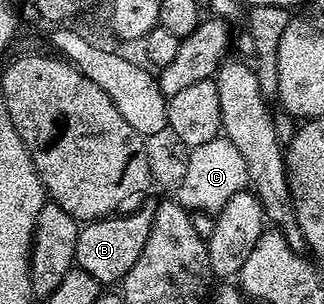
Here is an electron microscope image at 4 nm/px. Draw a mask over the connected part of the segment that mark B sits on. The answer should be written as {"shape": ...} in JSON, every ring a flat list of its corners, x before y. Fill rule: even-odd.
{"shape":[[150,203,127,212,105,216,102,220,89,220,78,234,75,267,86,270,86,274,90,274,90,278,94,278,102,286,119,285,130,266,138,262,138,254,142,254,142,246,149,237,156,209],[124,214,125,216,120,216]]}

